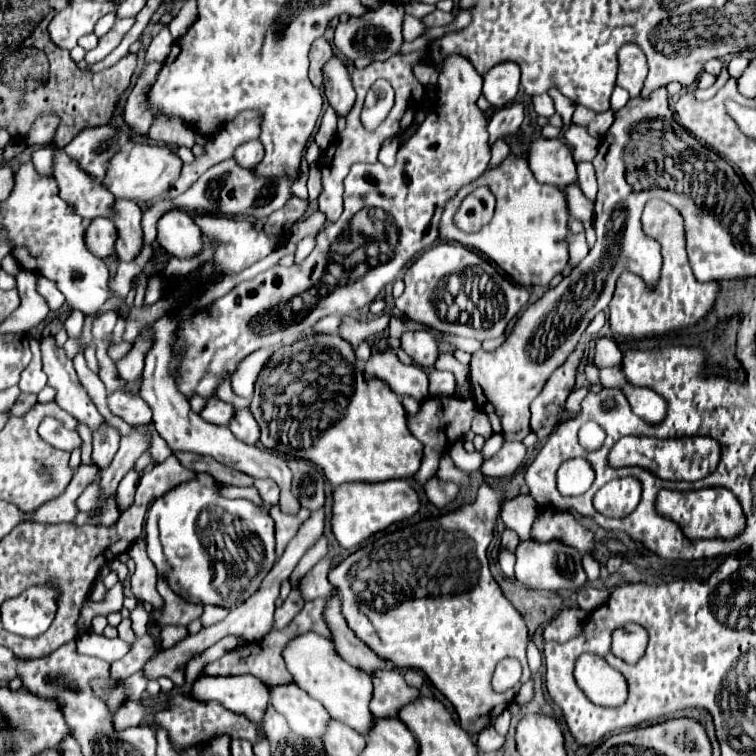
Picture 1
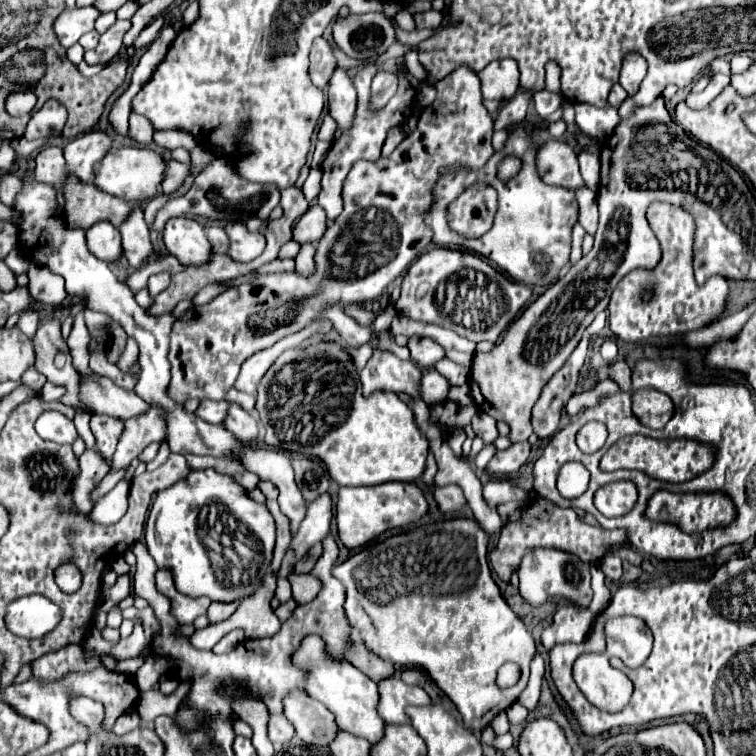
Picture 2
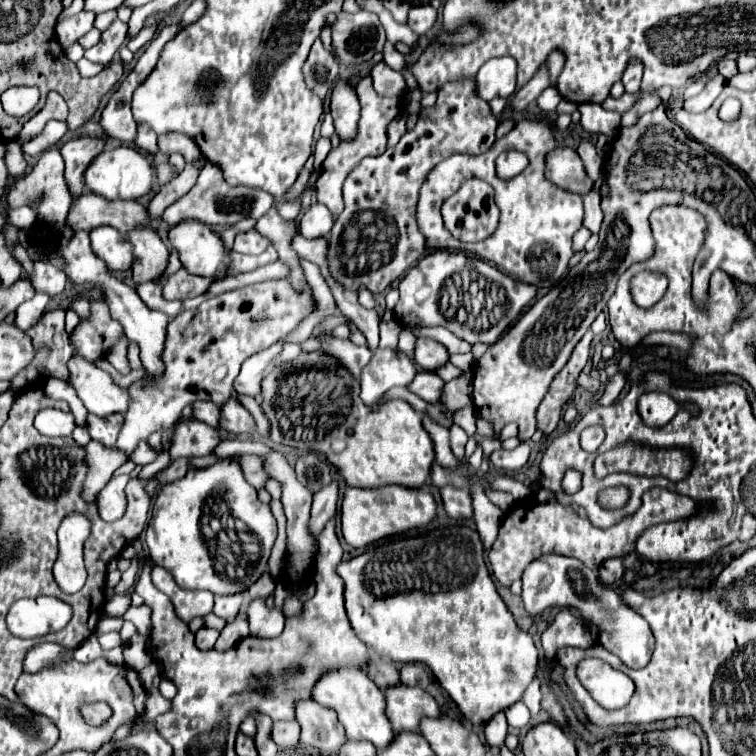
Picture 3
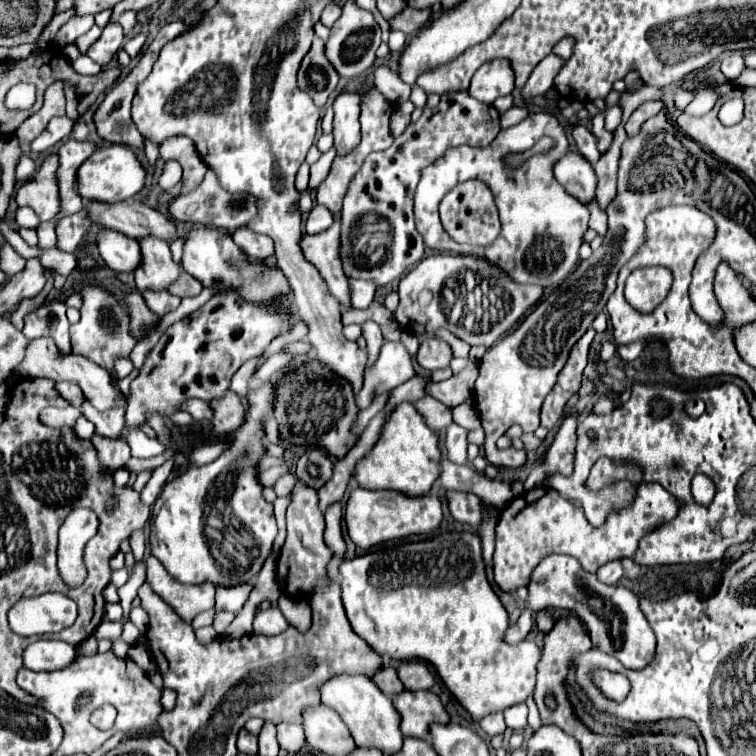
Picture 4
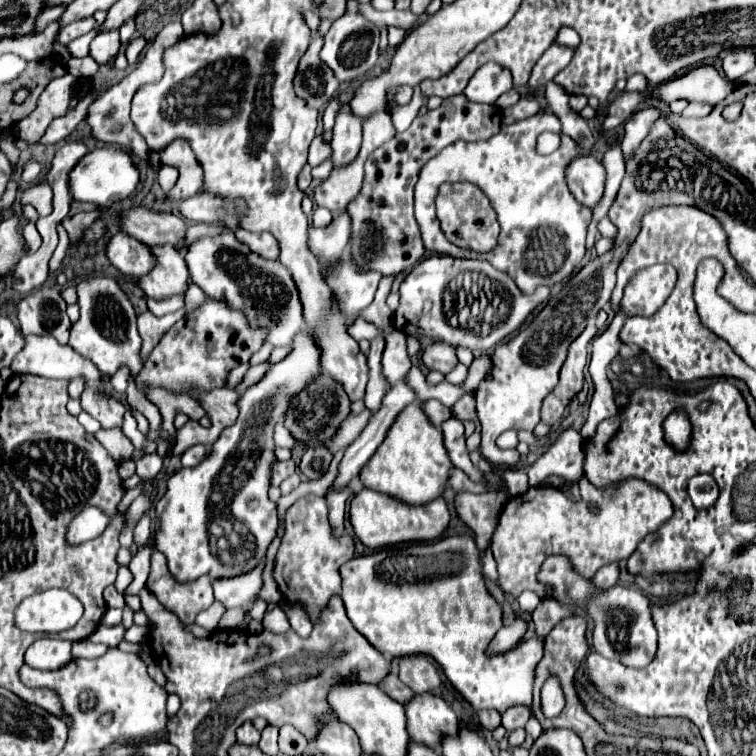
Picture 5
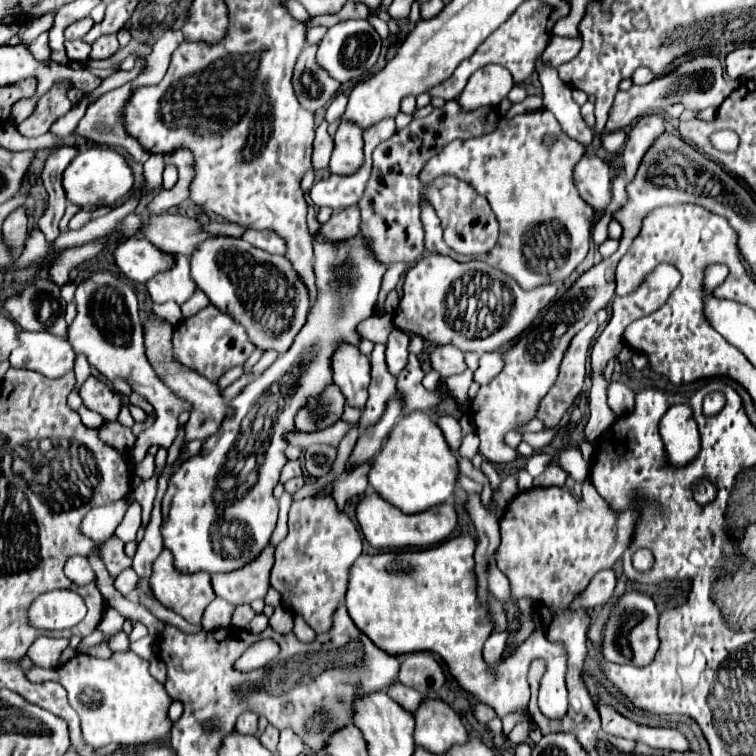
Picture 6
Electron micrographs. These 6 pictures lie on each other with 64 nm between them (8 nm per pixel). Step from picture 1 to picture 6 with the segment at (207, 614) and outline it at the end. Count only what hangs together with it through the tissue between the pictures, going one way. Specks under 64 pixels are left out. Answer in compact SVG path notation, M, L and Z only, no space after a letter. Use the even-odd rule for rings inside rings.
M266 546L266 550L236 572L224 572L212 576L212 588L216 596L228 600L230 604L250 604L256 598L264 598L270 582L270 568L274 564L274 548Z

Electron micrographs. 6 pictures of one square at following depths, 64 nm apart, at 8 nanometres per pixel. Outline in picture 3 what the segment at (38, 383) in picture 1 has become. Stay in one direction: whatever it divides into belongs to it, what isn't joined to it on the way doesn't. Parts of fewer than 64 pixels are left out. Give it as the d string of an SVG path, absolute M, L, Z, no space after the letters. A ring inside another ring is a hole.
M38 293L31 300L22 303L15 312L15 326L24 331L33 327L44 313L49 300L47 294Z

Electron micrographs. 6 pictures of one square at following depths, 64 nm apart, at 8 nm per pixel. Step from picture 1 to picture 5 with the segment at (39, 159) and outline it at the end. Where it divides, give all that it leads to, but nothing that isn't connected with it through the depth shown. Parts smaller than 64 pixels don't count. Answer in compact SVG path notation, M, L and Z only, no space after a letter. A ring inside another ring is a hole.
M44 178L44 180L32 184L30 188L26 188L20 196L20 202L22 202L22 206L26 206L26 204L34 206L40 216L48 216L52 212L52 188L50 188L48 180Z

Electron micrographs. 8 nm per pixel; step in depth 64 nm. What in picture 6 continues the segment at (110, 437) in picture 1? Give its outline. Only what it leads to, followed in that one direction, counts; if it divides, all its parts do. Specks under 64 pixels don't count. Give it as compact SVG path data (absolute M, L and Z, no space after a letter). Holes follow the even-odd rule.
M90 376L80 388L80 398L84 400L84 406L98 412L104 418L104 422L116 422L118 420L122 400L110 388L110 384L104 384L98 378Z

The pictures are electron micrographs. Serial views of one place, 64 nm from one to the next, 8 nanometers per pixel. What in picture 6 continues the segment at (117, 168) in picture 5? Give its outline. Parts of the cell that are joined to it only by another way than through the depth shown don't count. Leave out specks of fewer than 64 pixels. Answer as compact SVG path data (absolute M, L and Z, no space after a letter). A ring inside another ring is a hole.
M92 146L88 150L82 150L76 160L66 168L64 172L64 190L66 198L72 204L78 204L82 208L90 206L116 206L122 202L124 194L128 194L134 186L134 174L124 160L124 156L108 146Z

